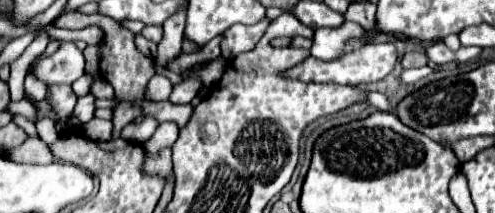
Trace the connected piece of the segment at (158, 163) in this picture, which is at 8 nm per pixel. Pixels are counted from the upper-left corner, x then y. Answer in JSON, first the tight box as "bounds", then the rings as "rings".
{"bounds":[145,149,173,179],"rings":[[[171,149],[161,151],[161,155],[159,155],[159,157],[151,157],[151,155],[147,155],[145,171],[147,171],[147,173],[159,173],[161,177],[169,179],[169,175],[171,175],[171,171],[173,171],[173,163],[171,163]]]}

